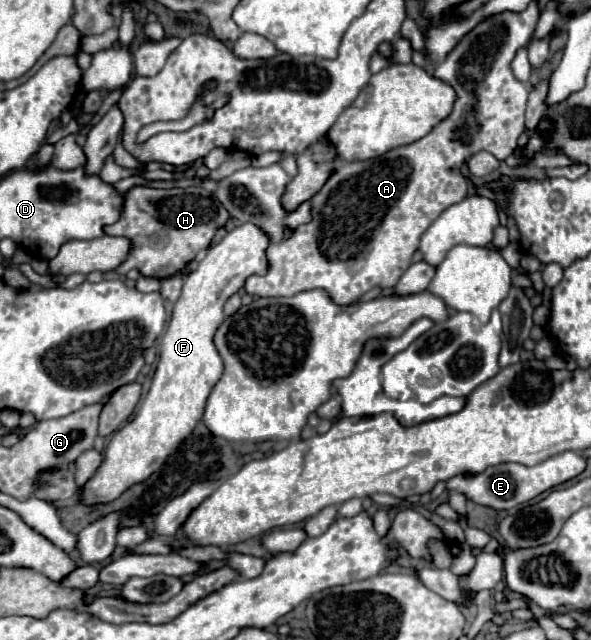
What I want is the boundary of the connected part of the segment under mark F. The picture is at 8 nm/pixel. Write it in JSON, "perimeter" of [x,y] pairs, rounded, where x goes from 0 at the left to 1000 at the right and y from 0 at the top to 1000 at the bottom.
{"perimeter":[[[421,347],[401,350],[367,384],[350,391],[350,400],[337,409],[333,422],[313,434],[310,456],[293,478],[286,509],[272,528],[269,569],[252,616],[239,628],[225,656],[191,678],[174,725],[140,766],[144,788],[188,784],[218,759],[242,753],[266,738],[283,713],[323,678],[343,650],[357,606],[377,584],[377,563],[360,538],[360,522],[381,497],[377,475],[415,444],[418,431],[452,425],[452,381],[455,372],[435,353]]]}

